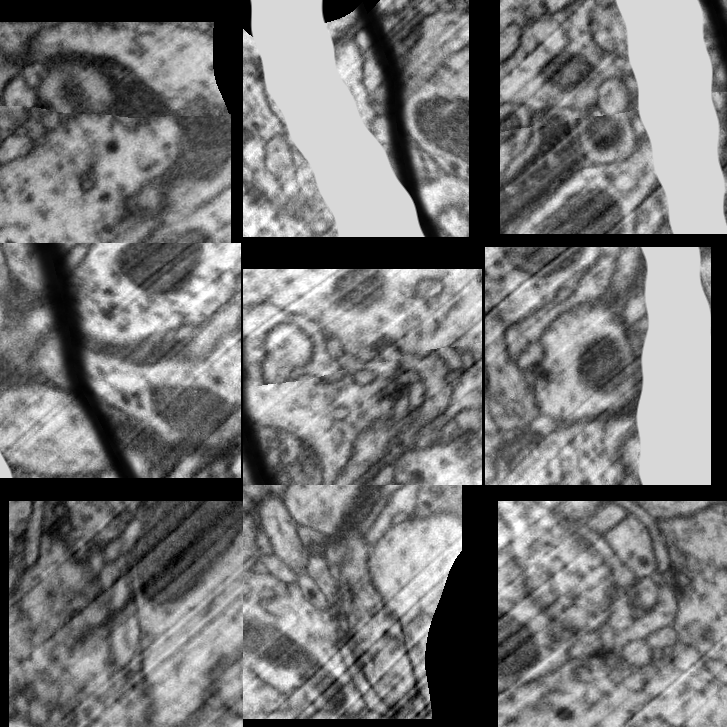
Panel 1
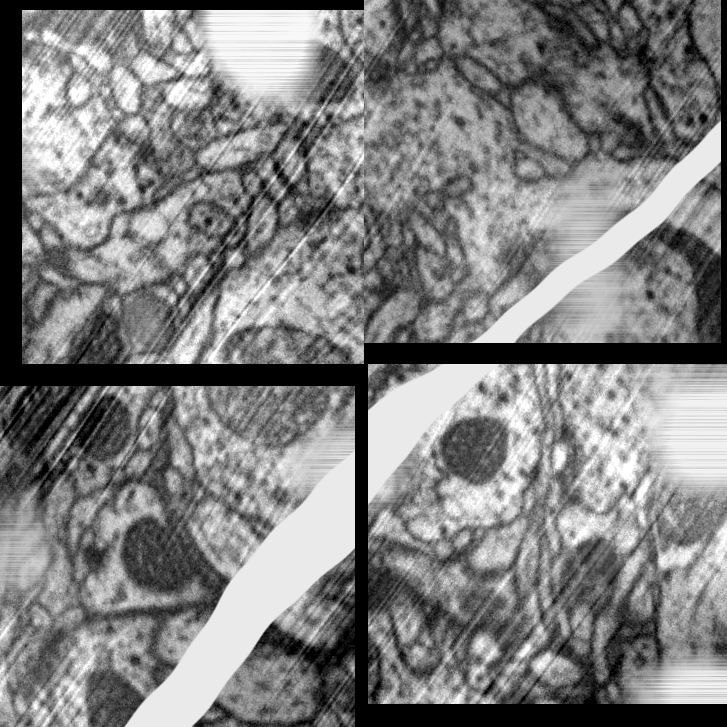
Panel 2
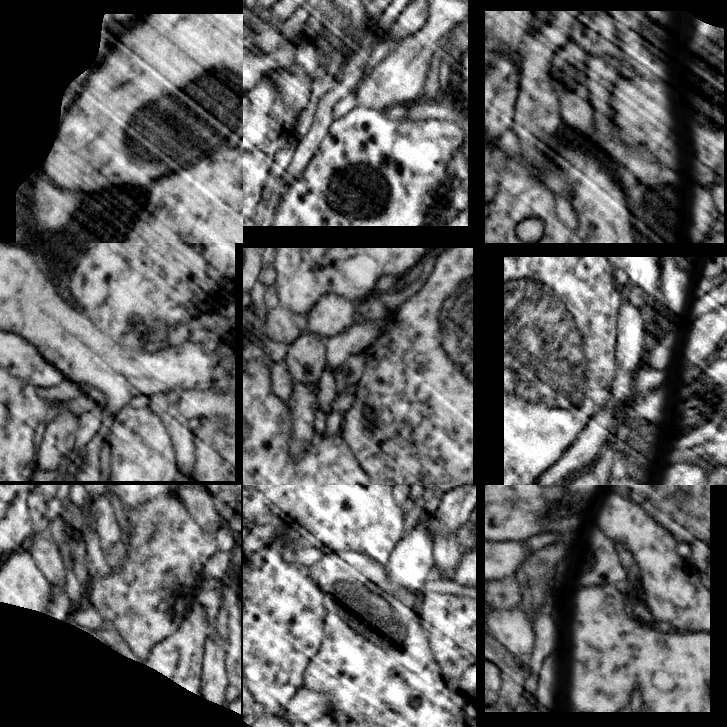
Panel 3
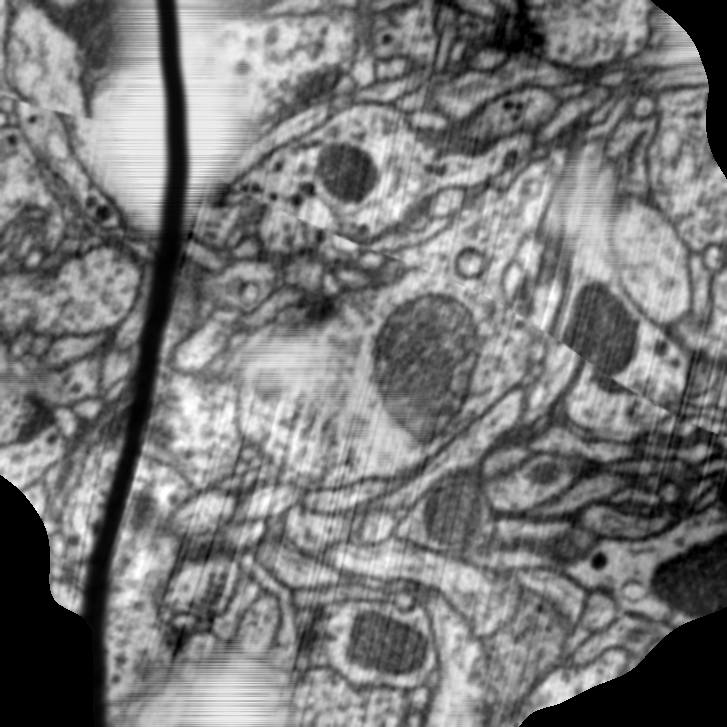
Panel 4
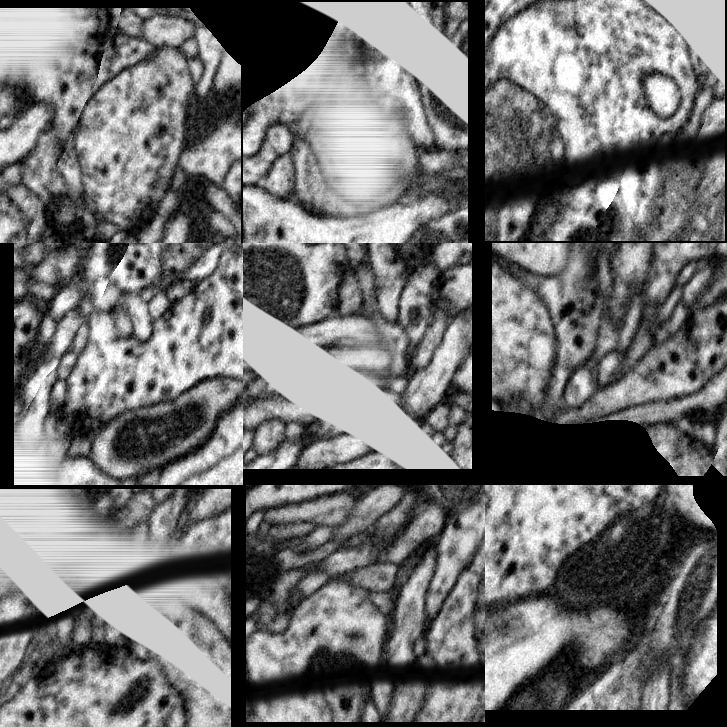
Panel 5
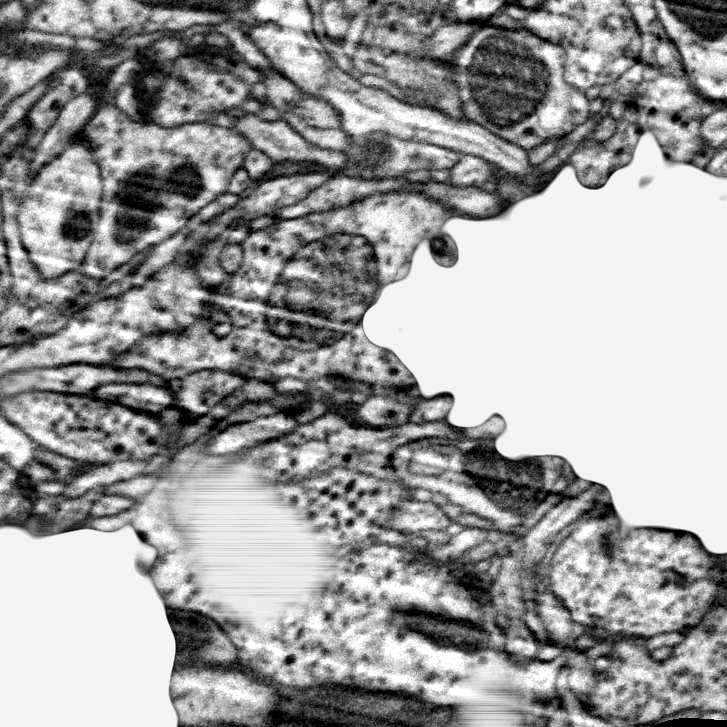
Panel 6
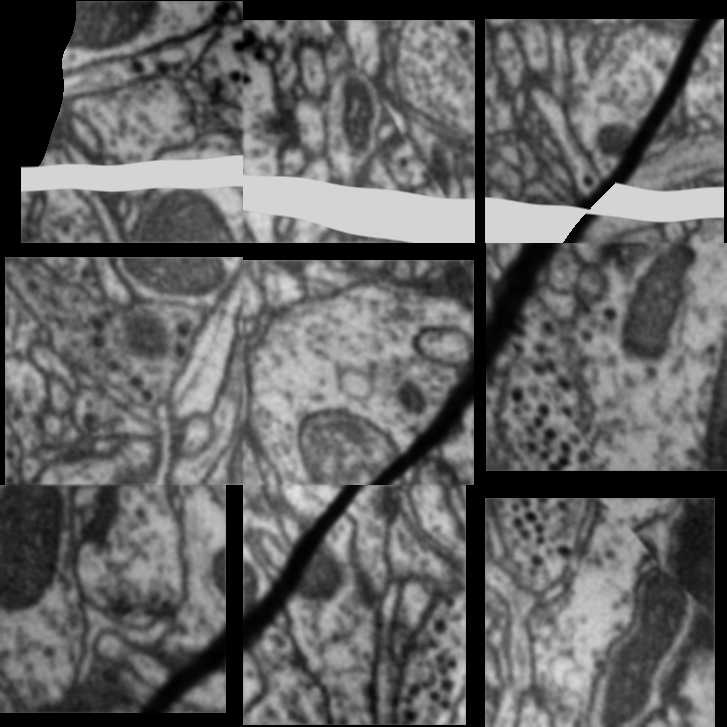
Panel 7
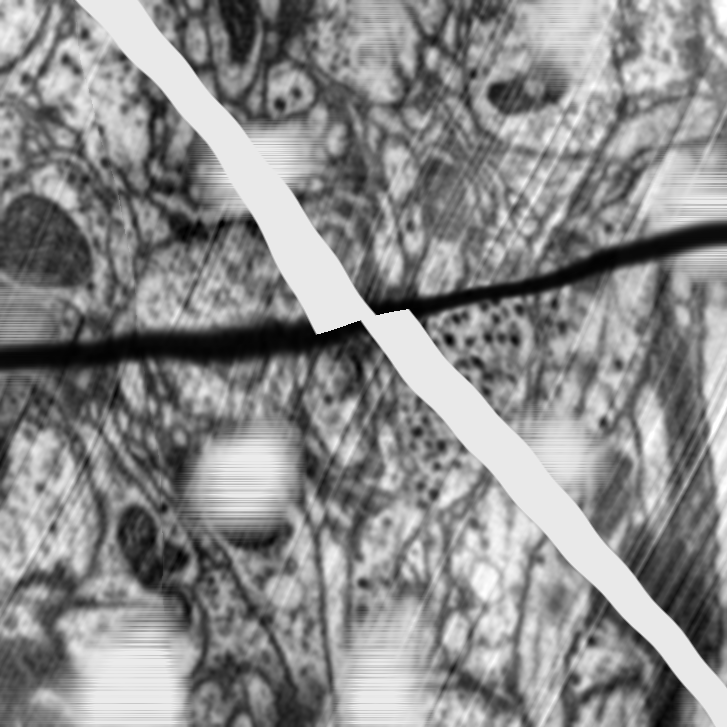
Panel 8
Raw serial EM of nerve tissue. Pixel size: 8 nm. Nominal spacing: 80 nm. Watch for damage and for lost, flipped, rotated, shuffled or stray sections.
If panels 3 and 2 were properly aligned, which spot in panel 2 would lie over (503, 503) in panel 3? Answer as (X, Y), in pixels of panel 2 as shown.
(213, 211)

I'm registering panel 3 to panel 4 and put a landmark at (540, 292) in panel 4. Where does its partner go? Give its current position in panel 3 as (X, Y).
(600, 218)

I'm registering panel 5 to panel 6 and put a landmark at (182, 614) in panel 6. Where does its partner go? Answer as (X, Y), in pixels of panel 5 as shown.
(187, 394)

